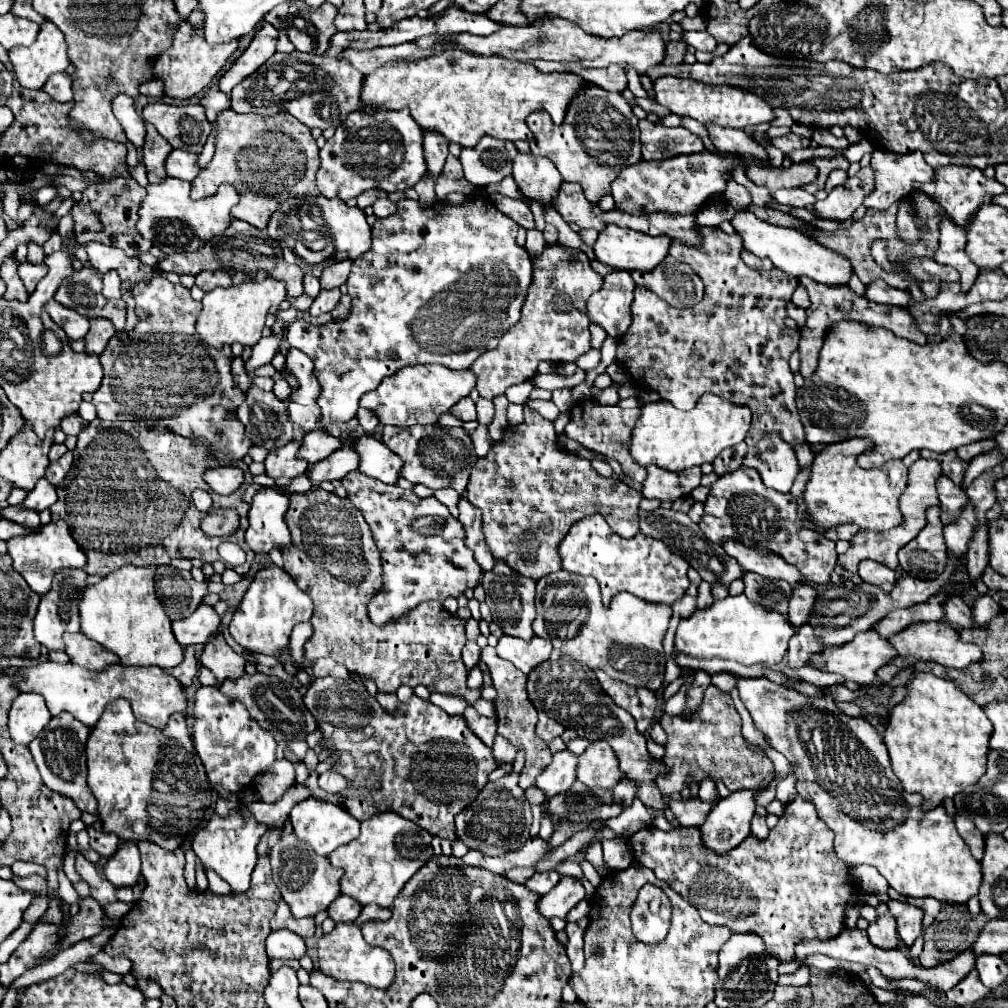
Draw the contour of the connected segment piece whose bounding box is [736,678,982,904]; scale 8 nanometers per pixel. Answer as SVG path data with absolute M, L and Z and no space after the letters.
M738 678L736 688L740 690L740 698L748 708L756 730L764 734L766 742L774 750L782 752L788 758L788 762L792 762L796 790L802 798L814 802L818 818L834 832L834 850L842 862L846 862L848 866L870 864L880 870L880 874L896 892L914 898L932 896L940 902L966 904L970 896L978 894L978 886L982 882L978 860L972 858L966 842L956 832L954 820L944 812L944 806L936 806L924 812L923 797L918 793L902 790L898 778L890 770L890 760L880 730L876 730L864 718L850 718L842 714L840 710L836 710L836 704L828 696L824 696L822 718L822 712L818 712L812 706L794 708L792 698L784 696L784 688L780 688L782 696L760 698L758 684L774 682L770 682L768 678Z

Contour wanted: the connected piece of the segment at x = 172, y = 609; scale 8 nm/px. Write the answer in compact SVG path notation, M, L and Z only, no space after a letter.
M158 566L154 586L166 614L178 614L178 618L188 618L208 592L204 582L194 582L190 572L184 574L174 566Z

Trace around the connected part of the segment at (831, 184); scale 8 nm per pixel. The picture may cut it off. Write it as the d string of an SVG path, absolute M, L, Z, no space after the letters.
M834 170L830 176L828 176L828 180L826 180L826 192L832 192L838 184L842 184L844 180L848 178L848 174L844 172L844 170Z

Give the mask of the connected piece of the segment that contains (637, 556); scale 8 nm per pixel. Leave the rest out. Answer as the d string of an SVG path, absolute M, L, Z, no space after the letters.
M600 514L574 522L560 542L558 554L562 558L564 570L594 576L598 580L602 588L602 598L606 600L604 604L608 604L610 598L618 592L630 592L646 602L672 606L674 600L678 600L690 586L690 580L686 576L688 562L680 554L674 554L664 542L648 538L644 534L622 538L610 532L610 526Z

